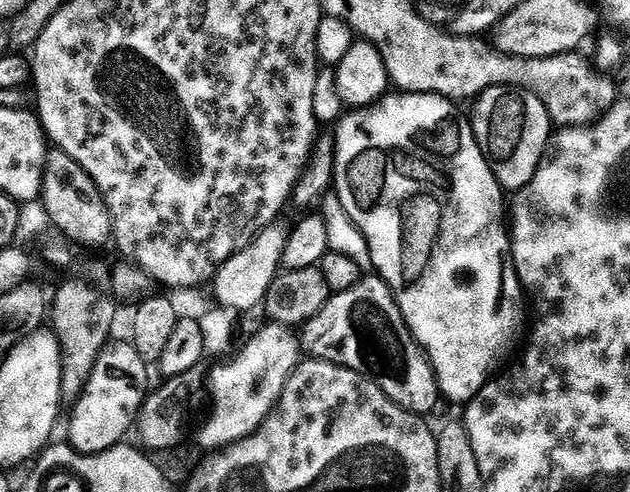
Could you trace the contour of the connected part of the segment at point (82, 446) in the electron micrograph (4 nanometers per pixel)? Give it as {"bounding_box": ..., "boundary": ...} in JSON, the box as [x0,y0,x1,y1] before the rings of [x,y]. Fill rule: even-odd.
{"bounding_box":[69,342,149,457],"boundary":[[[130,342],[117,343],[99,358],[93,373],[89,377],[83,395],[73,407],[75,413],[71,419],[71,442],[69,443],[72,448],[86,457],[94,457],[100,455],[103,451],[108,451],[110,447],[120,446],[126,440],[123,438],[126,437],[127,430],[130,427],[132,430],[136,426],[140,411],[143,408],[143,402],[149,395],[149,392],[147,392],[149,365],[143,360],[141,353],[137,353],[137,349]]]}

